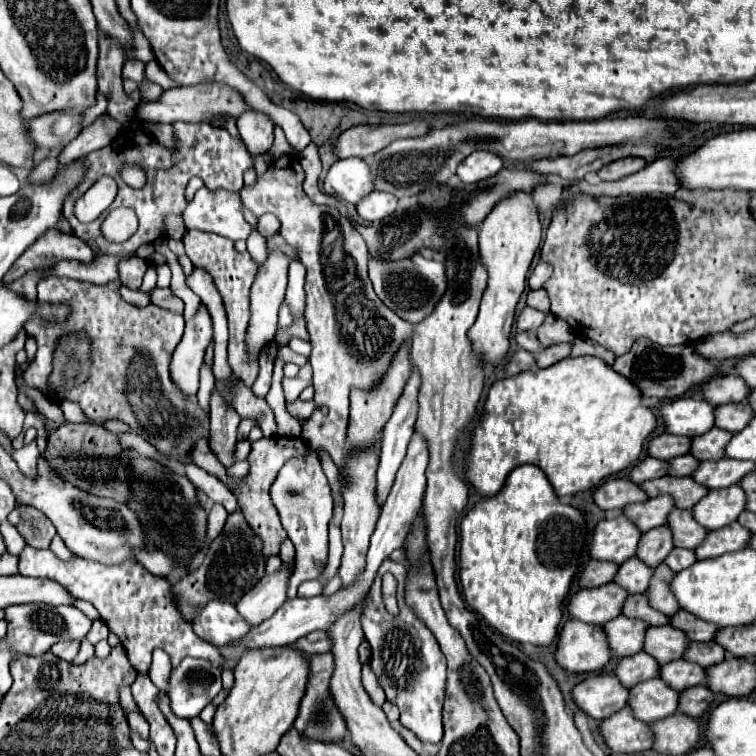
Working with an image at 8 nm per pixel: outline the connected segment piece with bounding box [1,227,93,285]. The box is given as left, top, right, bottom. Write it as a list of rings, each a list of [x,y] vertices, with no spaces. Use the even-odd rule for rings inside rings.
[[[49,229],[45,235],[41,235],[9,269],[9,273],[5,273],[5,277],[1,279],[3,285],[19,279],[21,275],[25,275],[31,269],[37,267],[45,267],[45,265],[55,265],[63,259],[75,259],[81,263],[91,263],[93,261],[93,251],[91,247],[81,241],[75,235],[65,235],[59,229]]]

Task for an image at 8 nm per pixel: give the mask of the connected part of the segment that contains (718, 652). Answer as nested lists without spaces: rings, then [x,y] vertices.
[[[691,641],[683,653],[683,659],[685,661],[689,659],[701,667],[709,667],[709,665],[715,665],[725,659],[725,649],[713,641],[709,641],[709,643]]]

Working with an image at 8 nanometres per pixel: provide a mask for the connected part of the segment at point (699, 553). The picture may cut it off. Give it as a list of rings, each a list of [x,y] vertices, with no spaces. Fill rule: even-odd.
[[[739,523],[725,525],[725,529],[707,531],[703,543],[695,549],[695,557],[711,559],[711,557],[719,557],[729,551],[741,551],[747,547],[749,537],[751,537],[751,533],[745,527],[741,527]]]

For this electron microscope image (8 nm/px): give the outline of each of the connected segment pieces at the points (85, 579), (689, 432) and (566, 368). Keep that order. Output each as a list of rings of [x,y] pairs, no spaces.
[[[27,545],[19,555],[19,573],[29,577],[53,579],[63,585],[73,597],[89,601],[101,613],[101,619],[105,621],[109,631],[113,631],[121,639],[129,663],[137,673],[149,671],[153,649],[163,649],[171,657],[173,667],[177,667],[187,655],[201,657],[217,667],[223,667],[219,649],[215,645],[209,645],[207,641],[201,641],[201,637],[193,633],[191,623],[183,619],[181,611],[177,609],[171,583],[165,577],[151,575],[137,561],[105,565],[75,555],[69,561],[61,561],[49,549],[35,549]]]
[[[681,397],[661,405],[661,417],[669,433],[695,437],[713,429],[713,407],[703,399]]]
[[[583,355],[583,357],[567,357],[565,361],[559,361],[557,365],[551,365],[551,367],[545,367],[545,369],[531,369],[529,373],[519,373],[519,375],[513,375],[513,377],[505,377],[505,379],[497,379],[491,389],[489,389],[489,395],[485,399],[485,405],[483,405],[483,419],[481,419],[481,425],[471,433],[471,445],[469,445],[469,453],[465,457],[465,477],[469,479],[469,483],[481,493],[481,495],[493,495],[497,493],[503,483],[505,483],[505,477],[519,465],[525,465],[525,463],[531,463],[531,465],[537,465],[549,479],[551,487],[555,489],[555,495],[557,497],[563,497],[563,495],[573,495],[573,493],[579,493],[579,491],[587,491],[587,489],[593,489],[597,485],[603,483],[605,477],[609,475],[615,475],[623,469],[627,469],[629,465],[633,465],[637,461],[637,457],[641,455],[643,451],[643,443],[645,439],[649,437],[649,433],[655,429],[655,415],[651,413],[651,409],[647,409],[643,403],[641,403],[641,393],[635,385],[631,385],[625,377],[621,377],[619,373],[615,373],[609,365],[605,365],[605,361],[597,359],[597,357],[589,357],[589,355]]]

